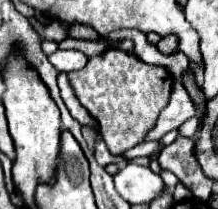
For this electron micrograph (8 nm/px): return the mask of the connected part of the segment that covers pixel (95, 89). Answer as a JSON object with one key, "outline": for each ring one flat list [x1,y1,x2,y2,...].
{"outline":[[107,49,107,51,103,51,103,55,91,57,83,69,71,71,71,73,67,73,67,77,69,77,69,83,71,83,79,103,97,119,99,133,101,133,107,149,113,155,123,155,127,149,143,143,143,139,147,137,147,131,151,131,151,127,155,127,161,109,167,105,171,85,173,85,173,77,169,75,169,71,165,67,147,65,141,59,137,59,133,53,125,53,121,49]]}

